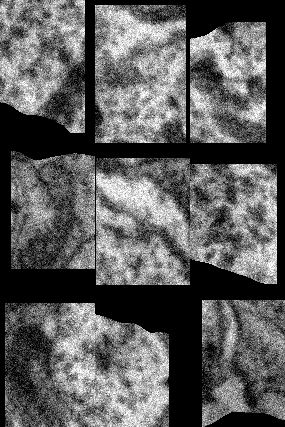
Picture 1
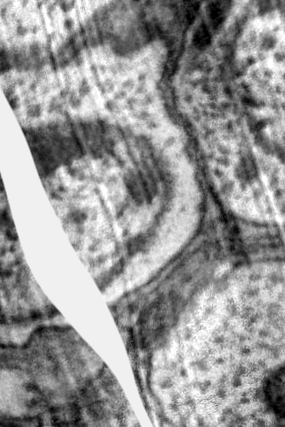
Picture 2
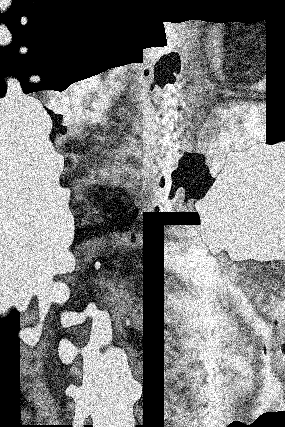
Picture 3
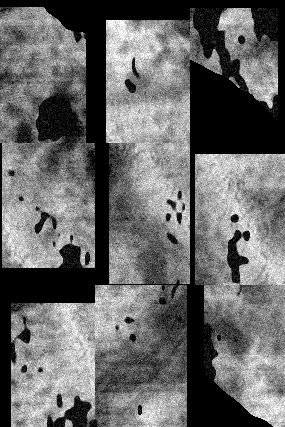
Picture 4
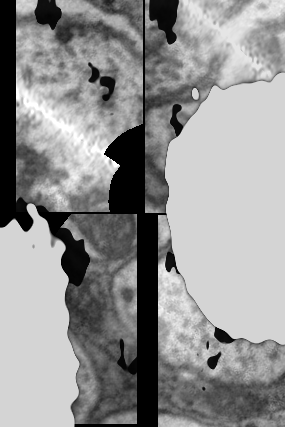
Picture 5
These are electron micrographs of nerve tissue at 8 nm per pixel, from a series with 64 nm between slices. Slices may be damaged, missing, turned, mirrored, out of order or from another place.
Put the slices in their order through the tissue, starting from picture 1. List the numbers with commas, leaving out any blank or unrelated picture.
1, 4, 3, 5, 2

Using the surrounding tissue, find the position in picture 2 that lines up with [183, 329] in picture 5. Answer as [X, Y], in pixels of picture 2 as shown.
[258, 298]

